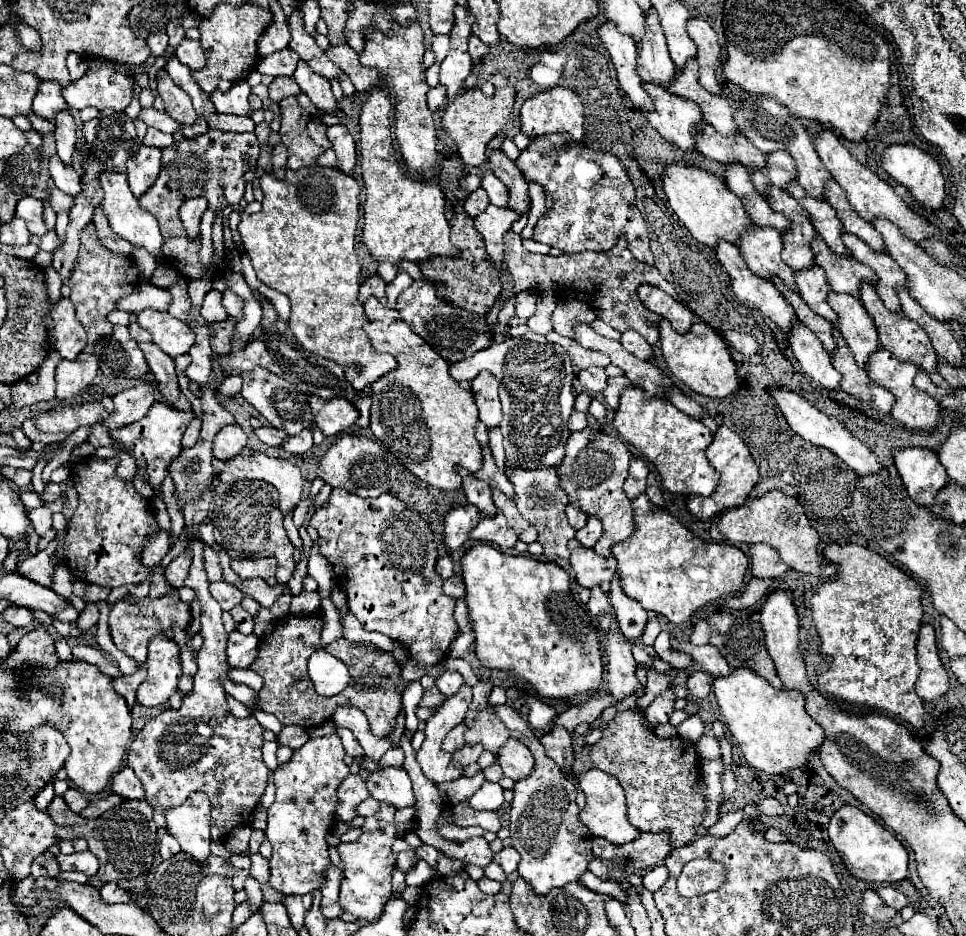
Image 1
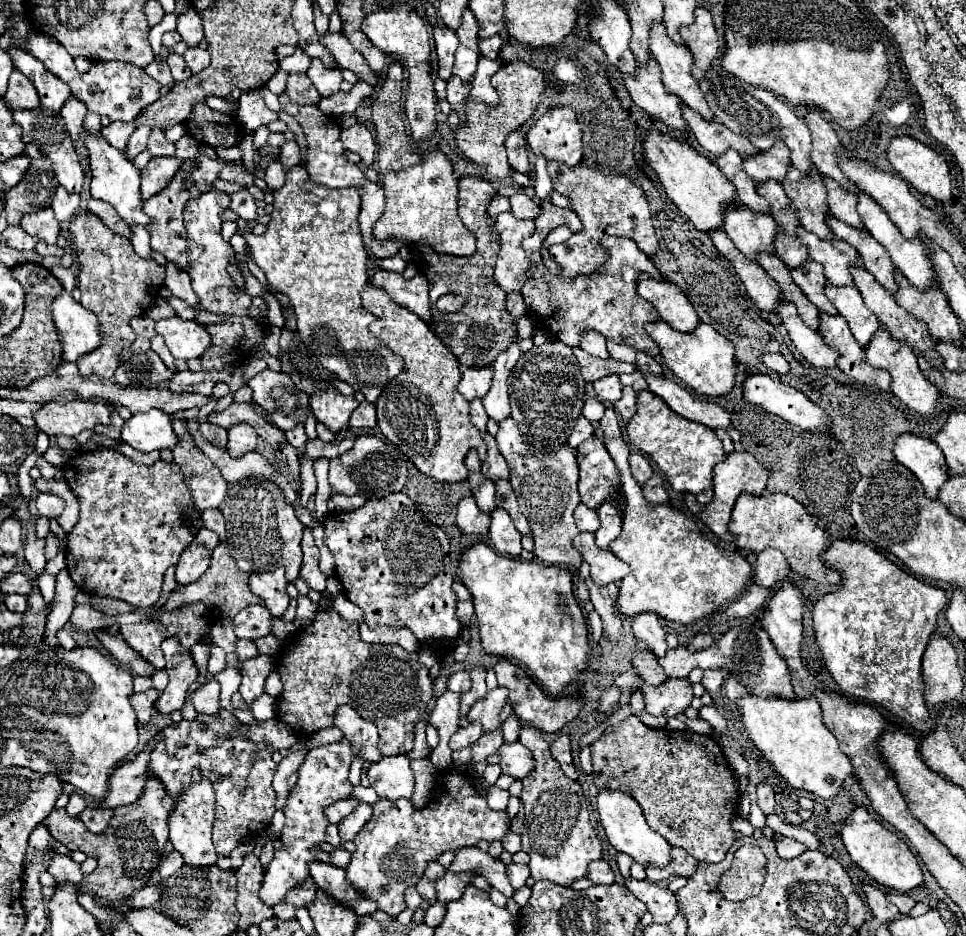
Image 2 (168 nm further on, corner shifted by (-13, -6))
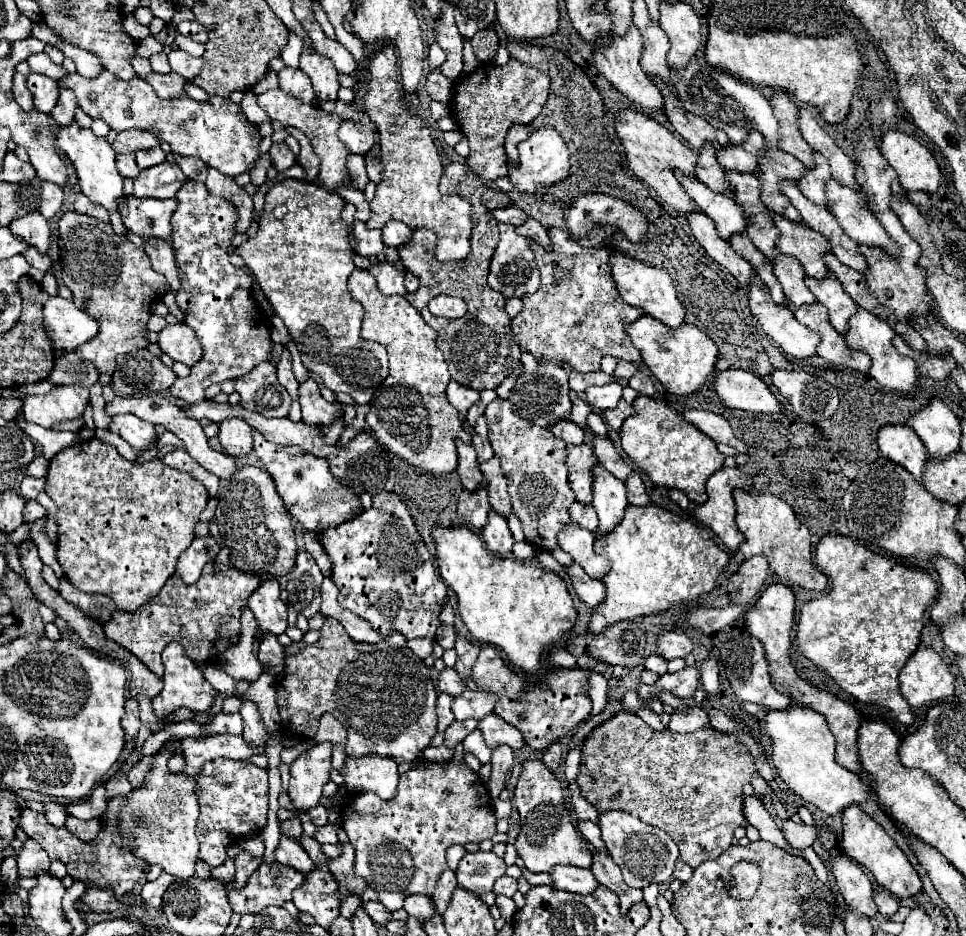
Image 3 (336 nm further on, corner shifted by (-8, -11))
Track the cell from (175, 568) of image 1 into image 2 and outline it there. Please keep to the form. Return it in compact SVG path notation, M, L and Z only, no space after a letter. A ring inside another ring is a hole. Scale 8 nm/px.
M191 543L179 557L177 583L189 585L189 583L197 581L209 569L209 557L211 557L211 551L205 545Z

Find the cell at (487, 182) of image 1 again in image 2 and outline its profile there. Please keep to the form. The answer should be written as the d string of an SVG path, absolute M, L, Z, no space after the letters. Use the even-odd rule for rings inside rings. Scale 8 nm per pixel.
M519 193L519 195L511 197L511 213L517 219L537 219L539 217L539 205L533 199L529 199L527 195Z

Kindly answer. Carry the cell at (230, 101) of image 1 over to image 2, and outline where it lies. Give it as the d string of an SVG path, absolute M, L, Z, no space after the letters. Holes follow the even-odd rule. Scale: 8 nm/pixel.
M207 95L207 97L205 97L205 103L207 103L207 107L217 109L217 111L223 111L223 113L229 113L229 115L235 115L235 113L237 113L237 109L233 109L233 105L225 103L225 101L223 101L223 97Z

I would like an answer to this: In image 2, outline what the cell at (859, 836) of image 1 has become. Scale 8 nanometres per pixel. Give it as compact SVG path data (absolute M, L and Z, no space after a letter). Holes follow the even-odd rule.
M857 807L847 817L847 821L843 823L843 829L841 829L841 839L843 839L845 849L851 855L851 859L869 877L873 877L879 885L907 893L923 883L923 873L919 867L919 861L915 859L915 855L911 853L907 843L899 835L887 831L879 821L875 821L865 807Z

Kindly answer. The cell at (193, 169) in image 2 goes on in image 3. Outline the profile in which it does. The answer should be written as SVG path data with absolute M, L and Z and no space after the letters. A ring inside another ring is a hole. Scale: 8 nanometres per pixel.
M128 196L126 206L122 206L122 220L124 226L138 234L140 238L148 240L150 236L162 238L172 244L172 224L170 218L174 208L178 206L176 198L170 200L154 200L154 198L134 198Z

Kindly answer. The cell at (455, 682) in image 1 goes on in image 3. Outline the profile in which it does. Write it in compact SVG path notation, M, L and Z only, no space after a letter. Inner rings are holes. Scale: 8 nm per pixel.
M444 668L440 678L438 678L438 690L448 694L448 696L452 696L452 698L456 698L456 696L460 696L466 690L466 686L460 680L460 676L456 674L454 668Z

